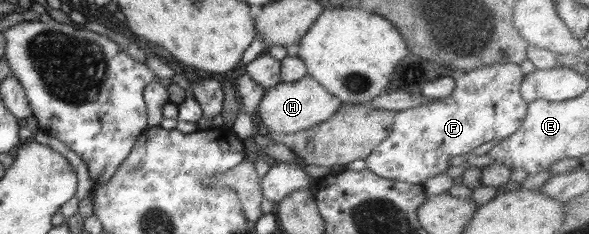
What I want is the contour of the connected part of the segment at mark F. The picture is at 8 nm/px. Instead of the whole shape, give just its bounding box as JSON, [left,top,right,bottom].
[365,63,528,184]

